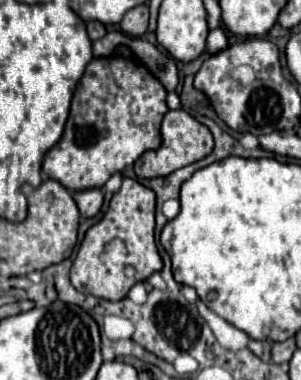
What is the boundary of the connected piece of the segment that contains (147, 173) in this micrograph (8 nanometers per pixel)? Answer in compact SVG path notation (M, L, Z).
M168 110L164 114L160 134L162 134L162 148L148 150L146 154L142 154L142 162L140 162L140 158L138 158L138 162L134 162L134 172L138 178L168 176L174 170L184 168L186 164L192 164L196 160L206 158L214 148L214 140L212 140L210 130L184 110Z

